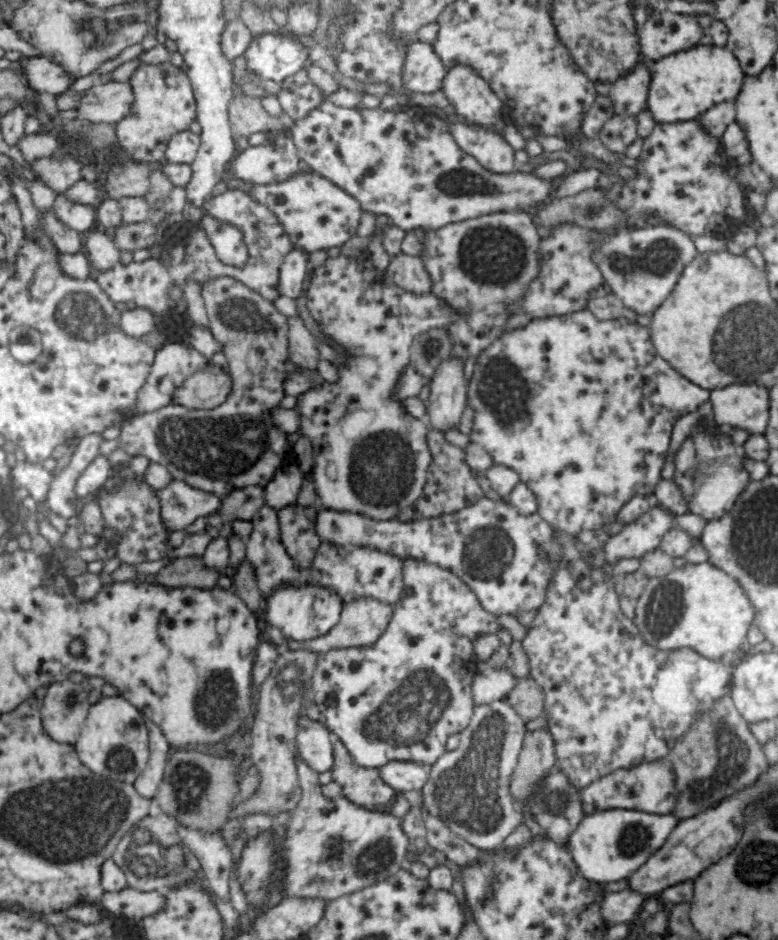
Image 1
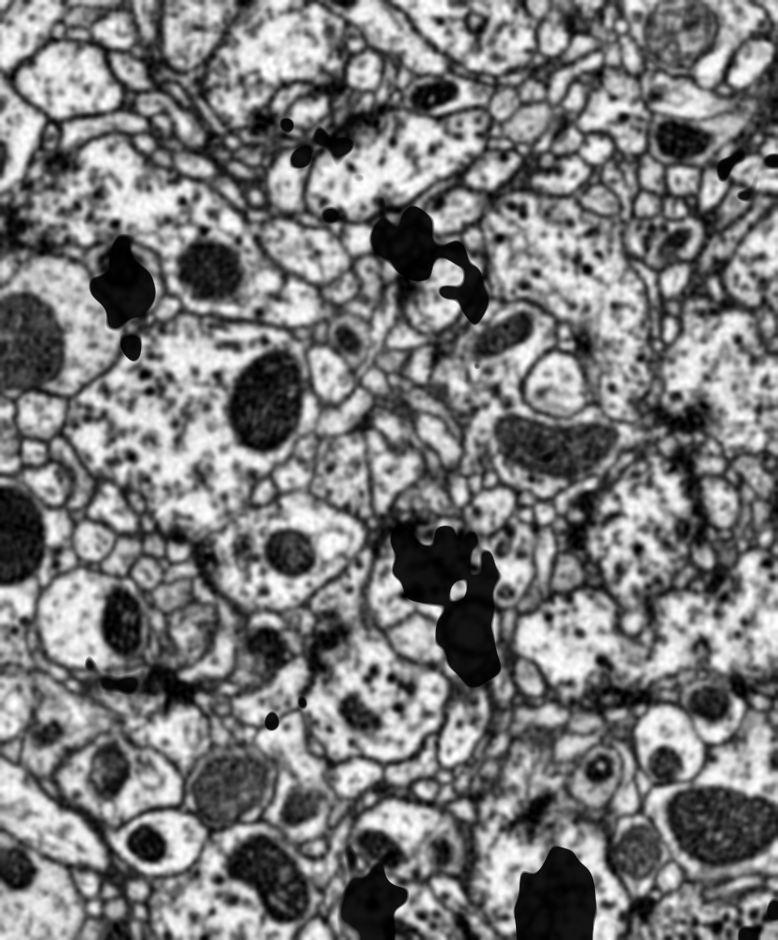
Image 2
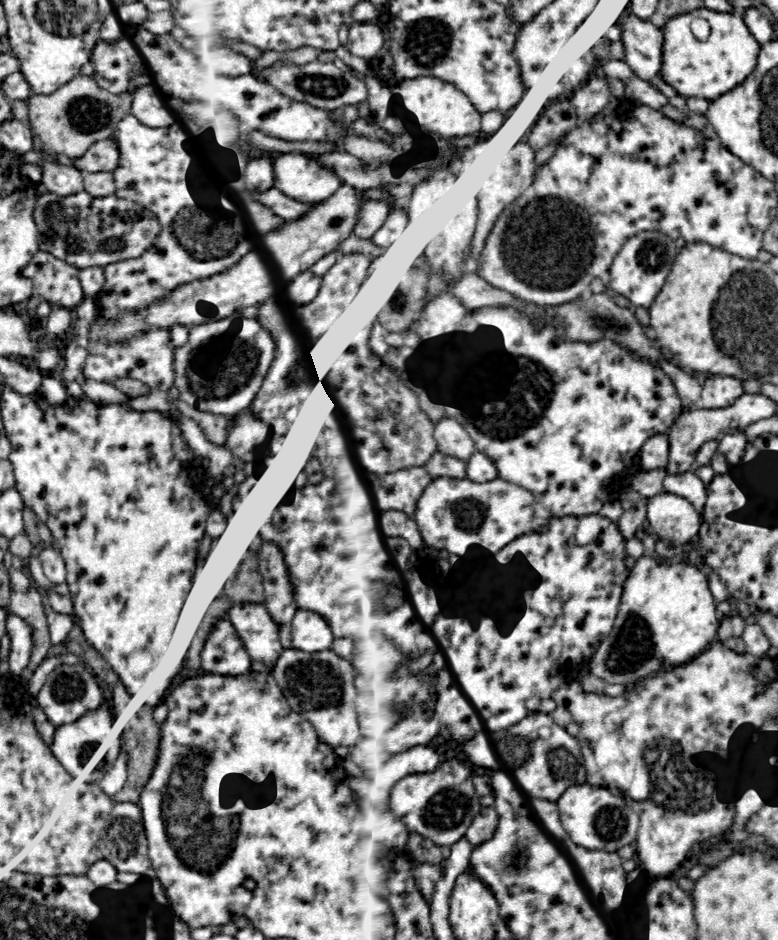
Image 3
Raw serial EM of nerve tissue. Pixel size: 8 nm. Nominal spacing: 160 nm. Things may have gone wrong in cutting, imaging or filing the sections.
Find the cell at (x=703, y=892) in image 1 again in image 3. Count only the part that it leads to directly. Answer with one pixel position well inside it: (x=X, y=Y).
(x=748, y=907)

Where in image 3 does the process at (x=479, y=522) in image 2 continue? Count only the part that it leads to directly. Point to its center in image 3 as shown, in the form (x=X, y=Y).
(x=248, y=438)

